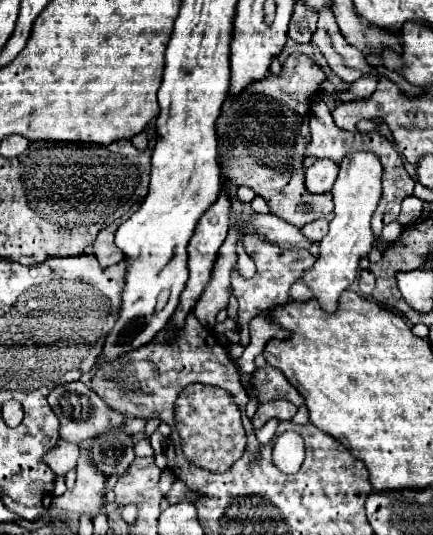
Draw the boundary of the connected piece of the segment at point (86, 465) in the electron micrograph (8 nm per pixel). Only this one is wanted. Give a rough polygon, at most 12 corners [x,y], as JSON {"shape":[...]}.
{"shape":[[80,449],[76,487],[52,499],[50,511],[94,517],[104,505],[106,477],[92,451]]}

